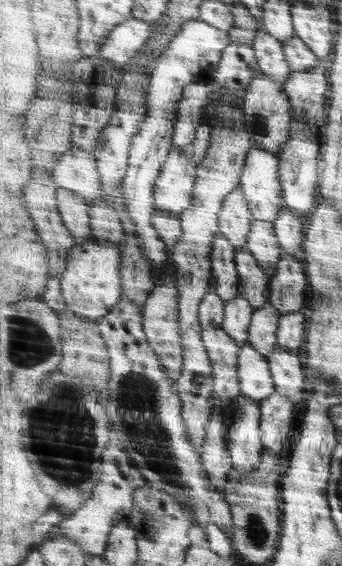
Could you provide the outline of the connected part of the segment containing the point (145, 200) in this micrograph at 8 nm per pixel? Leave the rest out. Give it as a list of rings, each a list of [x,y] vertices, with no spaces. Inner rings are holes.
[[[189,21],[183,25],[182,31],[173,38],[171,45],[160,58],[158,67],[152,77],[149,91],[149,116],[144,122],[142,131],[135,137],[131,149],[129,170],[123,187],[130,215],[137,225],[138,237],[143,243],[146,255],[155,265],[155,284],[163,284],[167,265],[170,264],[171,254],[169,244],[164,242],[154,224],[154,217],[160,211],[156,207],[156,184],[171,151],[175,148],[175,127],[179,120],[180,102],[190,85],[200,81],[210,82],[220,67],[224,52],[231,44],[229,31],[222,31],[206,21]]]

